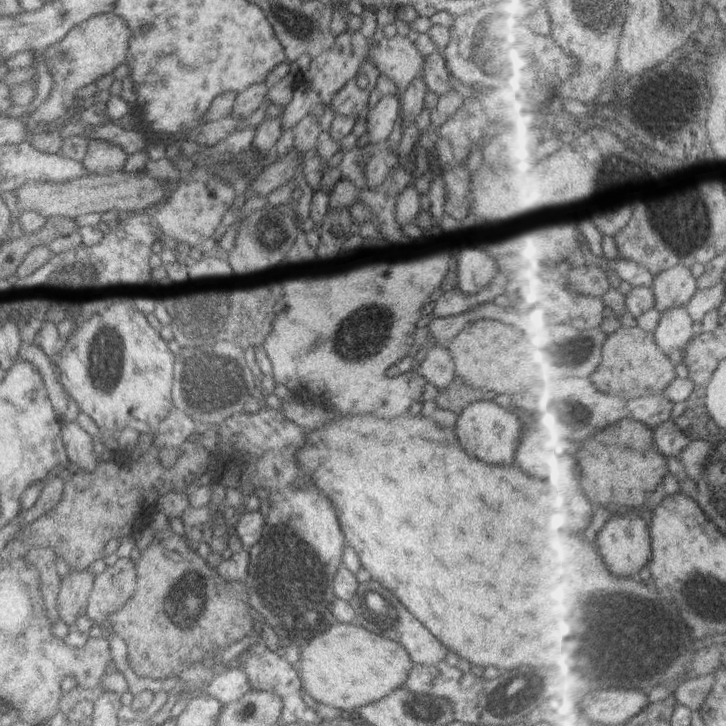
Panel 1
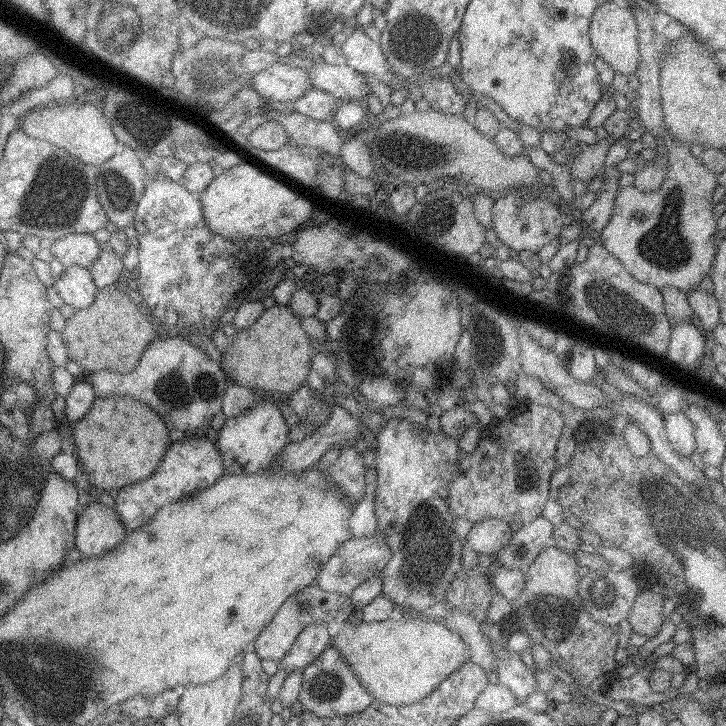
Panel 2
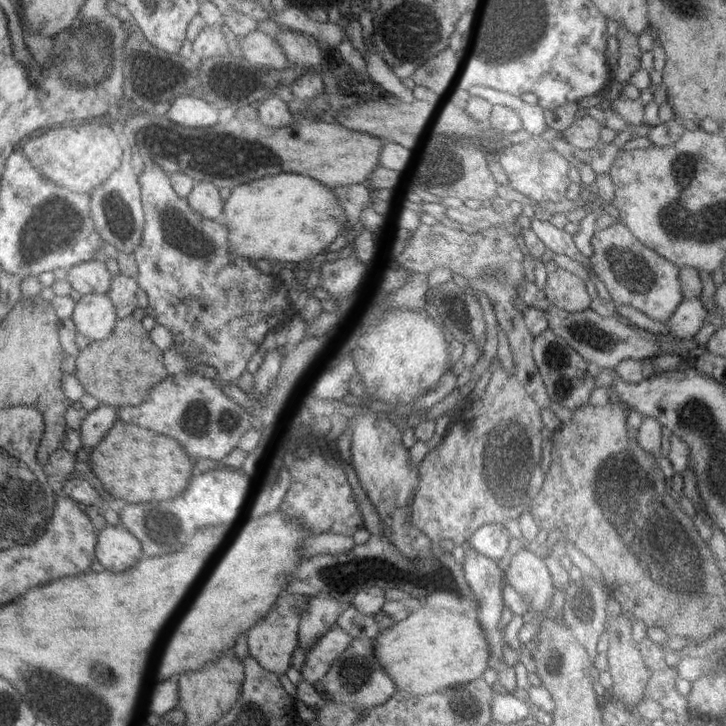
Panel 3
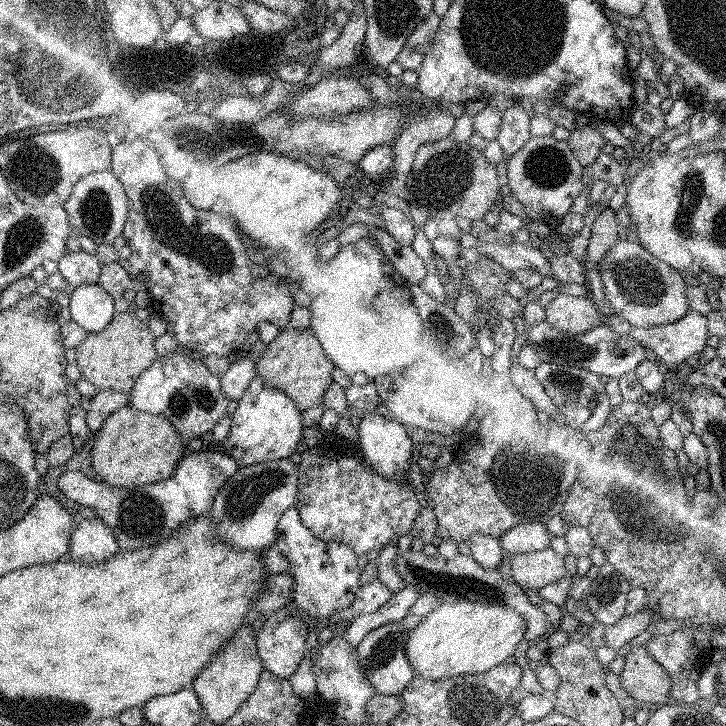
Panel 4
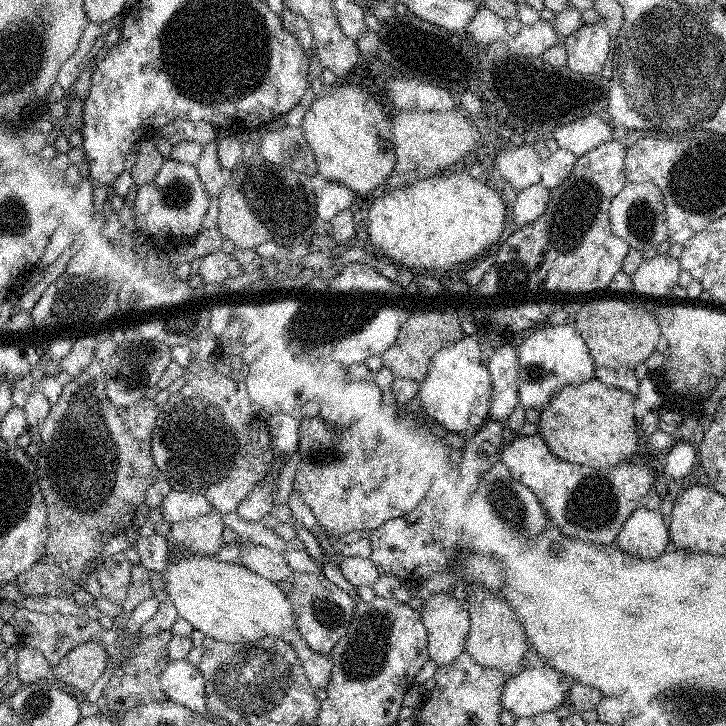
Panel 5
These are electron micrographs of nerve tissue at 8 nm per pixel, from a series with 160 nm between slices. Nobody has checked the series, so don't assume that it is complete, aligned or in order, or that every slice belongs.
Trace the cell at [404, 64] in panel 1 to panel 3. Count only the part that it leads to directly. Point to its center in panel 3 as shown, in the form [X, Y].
[259, 49]

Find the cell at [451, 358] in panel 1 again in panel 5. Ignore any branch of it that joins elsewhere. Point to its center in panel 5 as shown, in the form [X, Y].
[434, 323]

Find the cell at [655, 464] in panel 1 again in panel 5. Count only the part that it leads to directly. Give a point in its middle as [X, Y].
[589, 424]

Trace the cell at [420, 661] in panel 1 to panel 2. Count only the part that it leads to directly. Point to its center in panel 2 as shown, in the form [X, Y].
[312, 605]

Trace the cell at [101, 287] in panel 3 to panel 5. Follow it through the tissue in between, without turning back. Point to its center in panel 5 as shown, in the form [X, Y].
[654, 279]

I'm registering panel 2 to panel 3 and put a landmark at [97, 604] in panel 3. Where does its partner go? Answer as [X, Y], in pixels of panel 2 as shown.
[69, 589]

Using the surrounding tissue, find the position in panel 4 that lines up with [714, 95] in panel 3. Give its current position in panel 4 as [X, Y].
[720, 107]

